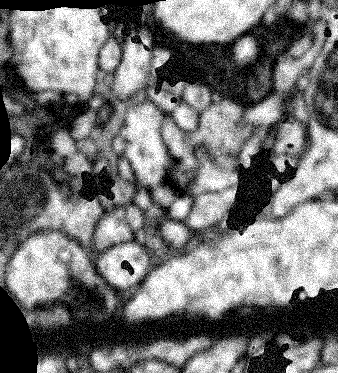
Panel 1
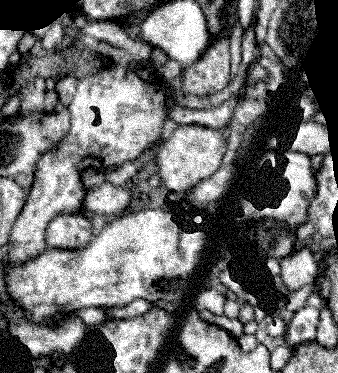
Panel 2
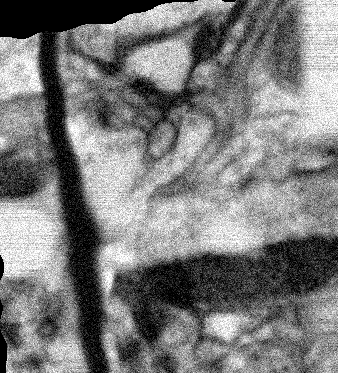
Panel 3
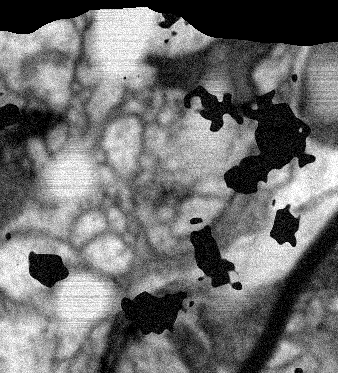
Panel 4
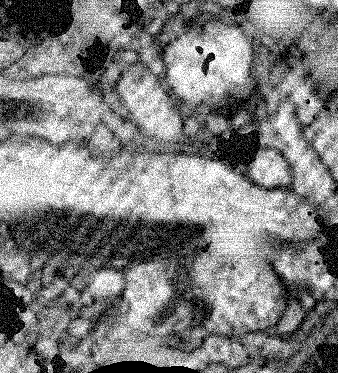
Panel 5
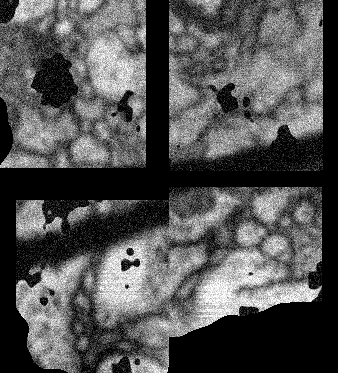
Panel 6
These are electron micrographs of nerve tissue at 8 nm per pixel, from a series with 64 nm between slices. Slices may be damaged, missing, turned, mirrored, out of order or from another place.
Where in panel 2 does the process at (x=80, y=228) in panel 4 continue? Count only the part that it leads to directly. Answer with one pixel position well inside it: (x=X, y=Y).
(x=107, y=200)

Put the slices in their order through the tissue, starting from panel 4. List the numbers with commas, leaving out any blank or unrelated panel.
4, 1, 6, 3, 5, 2

